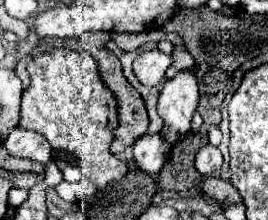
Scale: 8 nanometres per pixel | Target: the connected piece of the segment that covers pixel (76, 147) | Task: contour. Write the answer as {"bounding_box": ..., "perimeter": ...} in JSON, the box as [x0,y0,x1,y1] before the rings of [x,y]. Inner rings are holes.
{"bounding_box":[19,49,127,191],"perimeter":[[[53,49],[29,61],[27,71],[31,85],[23,93],[19,127],[41,133],[53,149],[74,154],[79,158],[83,177],[93,181],[99,191],[111,181],[121,181],[127,175],[127,165],[109,153],[117,127],[117,101],[101,81],[95,59],[85,51]],[[85,151],[89,151],[87,157]]]}

